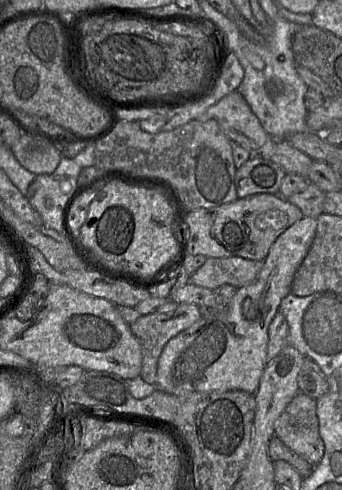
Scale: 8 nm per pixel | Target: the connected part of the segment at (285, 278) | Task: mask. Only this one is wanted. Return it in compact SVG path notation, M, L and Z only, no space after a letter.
M303 216L278 236L272 244L256 280L237 289L225 310L220 314L202 317L188 329L173 337L158 359L156 390L168 394L197 392L225 392L241 390L254 394L259 386L267 362L268 328L275 317L282 299L291 292L296 271L304 260L315 237L317 219Z

